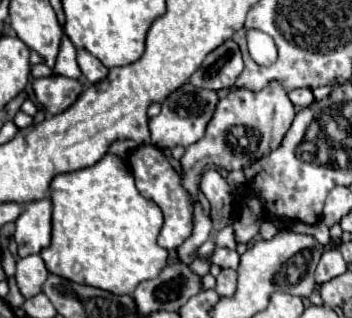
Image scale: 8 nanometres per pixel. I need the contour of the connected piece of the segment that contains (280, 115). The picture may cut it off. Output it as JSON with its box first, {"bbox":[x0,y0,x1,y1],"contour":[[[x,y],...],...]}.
{"bbox":[181,82,295,198],"contour":[[[273,82],[271,86],[259,92],[231,90],[227,98],[219,100],[215,118],[211,118],[205,136],[199,142],[185,148],[185,154],[181,158],[183,186],[187,188],[191,198],[197,196],[201,172],[207,164],[217,164],[227,172],[243,170],[251,166],[255,160],[267,156],[281,144],[293,118],[295,118],[295,108],[291,106],[291,100],[287,98],[283,86],[279,86],[277,82]]]}

